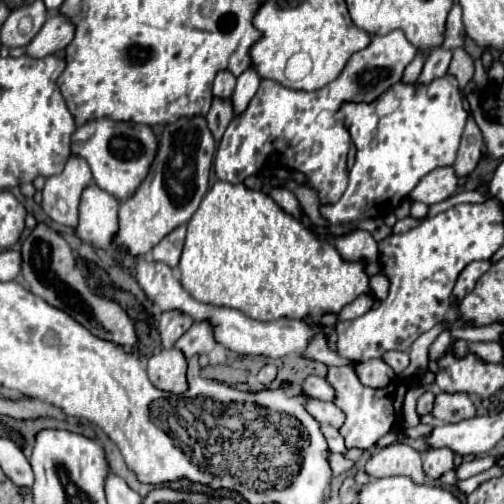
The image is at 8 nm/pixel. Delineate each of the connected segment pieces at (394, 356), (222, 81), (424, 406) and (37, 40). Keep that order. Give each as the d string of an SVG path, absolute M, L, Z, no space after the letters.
M385 352L383 360L397 372L401 374L409 366L409 354L407 352Z
M219 72L213 84L213 96L221 100L231 100L233 90L235 90L235 76L231 72Z
M425 392L421 398L419 398L419 402L417 402L417 412L419 412L419 416L423 416L423 414L429 414L431 410L433 410L433 400L435 400L435 392Z
M55 12L47 18L39 34L27 46L27 54L33 58L43 58L55 54L71 44L75 36L75 24L61 12Z

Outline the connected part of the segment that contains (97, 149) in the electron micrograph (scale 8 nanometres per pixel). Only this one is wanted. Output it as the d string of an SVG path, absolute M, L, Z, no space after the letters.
M109 118L93 120L79 126L71 136L71 154L87 160L93 170L93 180L101 190L109 192L117 200L127 200L141 186L141 180L145 180L149 166L157 156L157 136L151 126L145 124L131 126Z

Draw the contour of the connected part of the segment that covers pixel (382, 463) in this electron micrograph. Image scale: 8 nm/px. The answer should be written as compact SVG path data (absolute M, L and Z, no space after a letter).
M395 442L391 446L385 446L381 450L375 450L371 460L365 466L365 472L373 478L389 478L389 476L409 476L415 484L425 482L425 472L423 472L423 460L421 454L401 442Z

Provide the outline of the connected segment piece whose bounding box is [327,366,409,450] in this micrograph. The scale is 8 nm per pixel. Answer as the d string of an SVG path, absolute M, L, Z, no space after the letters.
M351 366L329 368L327 382L335 388L335 394L337 394L335 404L347 414L347 420L339 430L345 438L347 448L363 448L363 450L373 448L375 442L381 436L385 436L393 428L393 424L399 420L401 408L403 408L403 398L409 388L409 382L403 378L395 378L385 388L367 388L359 382L359 378Z

